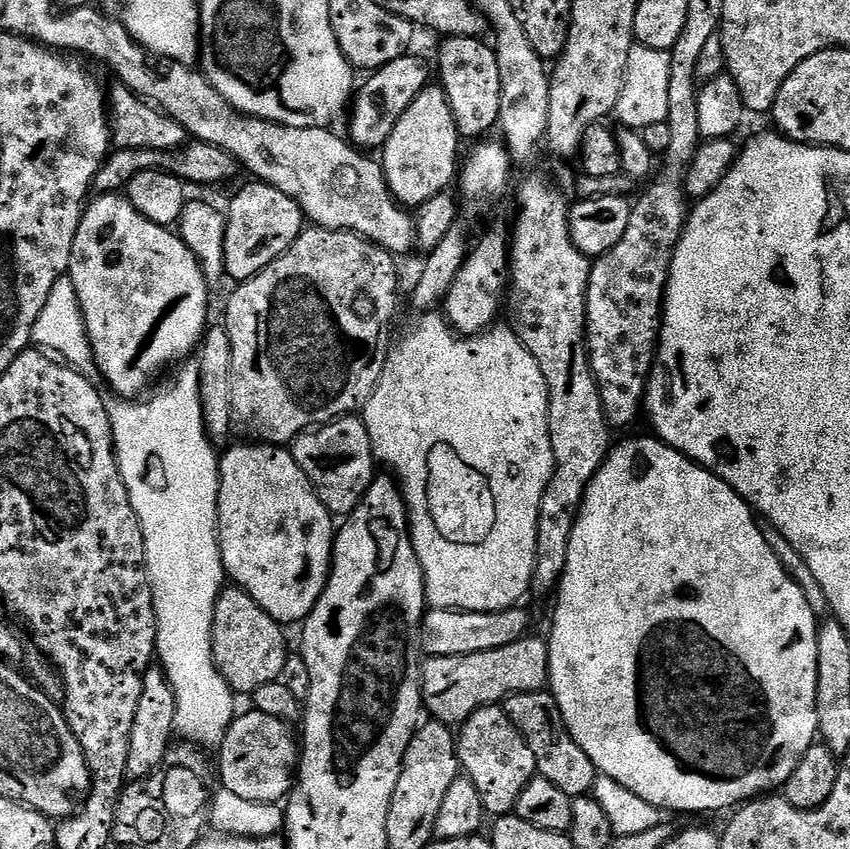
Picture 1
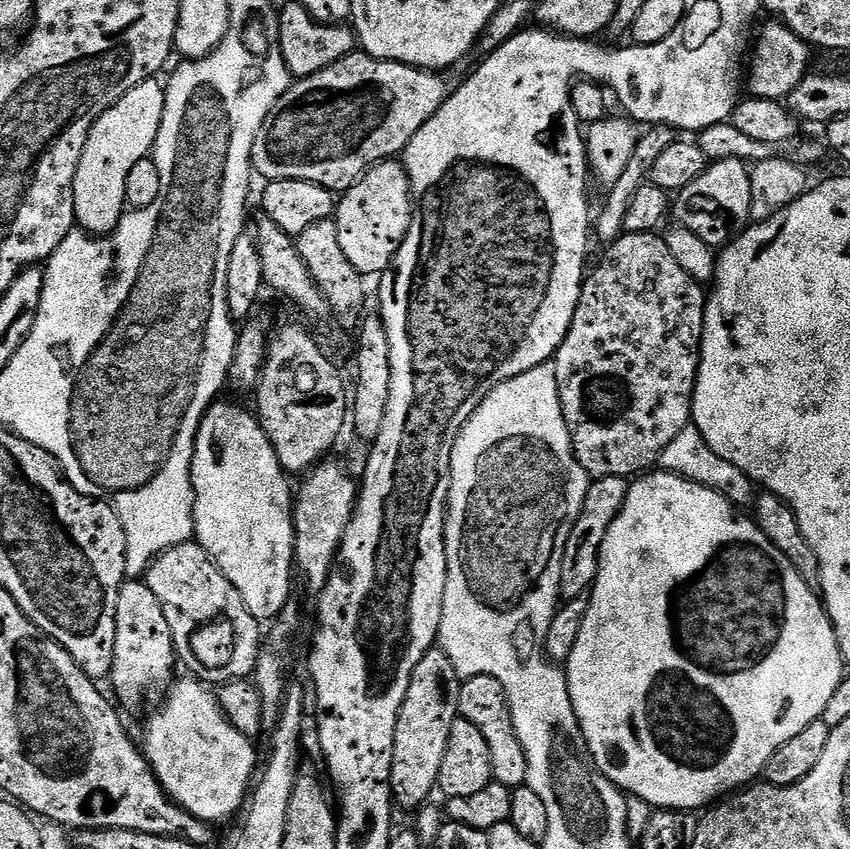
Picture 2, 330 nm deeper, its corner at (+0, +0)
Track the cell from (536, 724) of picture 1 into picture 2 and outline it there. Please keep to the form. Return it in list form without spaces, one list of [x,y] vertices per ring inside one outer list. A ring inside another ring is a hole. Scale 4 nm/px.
[[[489,676],[467,677],[460,685],[458,706],[459,719],[474,722],[482,738],[486,738],[486,746],[490,746],[493,781],[511,789],[525,787],[528,782],[528,763],[522,750],[522,742],[518,742],[518,734],[512,725],[512,715],[508,709],[508,699],[502,682]]]

